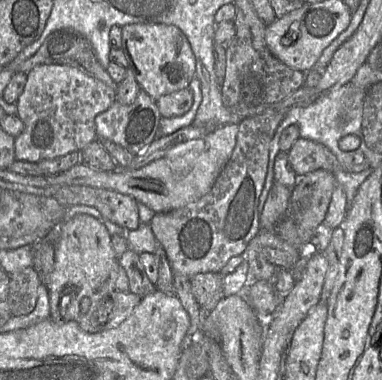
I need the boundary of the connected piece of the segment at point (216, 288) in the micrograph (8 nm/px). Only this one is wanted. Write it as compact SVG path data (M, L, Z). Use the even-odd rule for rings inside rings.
M199 273L190 278L191 292L203 312L210 312L225 297L223 276L219 273Z

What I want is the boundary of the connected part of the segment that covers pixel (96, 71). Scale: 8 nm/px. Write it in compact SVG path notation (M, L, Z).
M72 29L51 33L38 51L16 69L27 74L38 65L50 64L75 67L117 90L118 84L99 62L90 41Z

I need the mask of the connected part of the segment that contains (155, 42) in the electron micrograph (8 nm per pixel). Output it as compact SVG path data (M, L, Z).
M128 24L122 28L122 46L130 68L141 89L154 101L159 97L188 88L195 76L196 62L183 32L174 25Z

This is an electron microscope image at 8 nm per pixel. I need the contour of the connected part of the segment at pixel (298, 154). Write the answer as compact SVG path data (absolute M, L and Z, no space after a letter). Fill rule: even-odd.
M300 137L288 151L289 163L298 176L323 169L334 174L337 158L323 144Z

